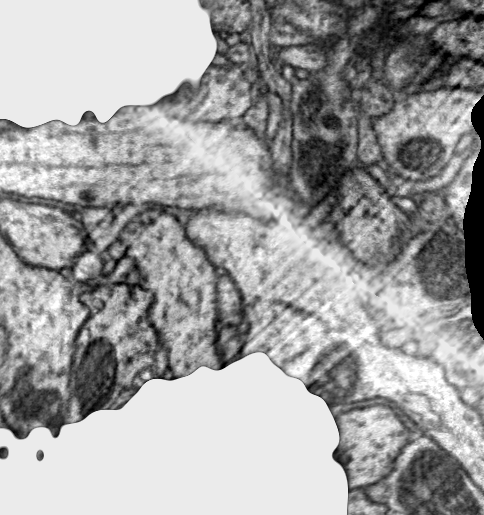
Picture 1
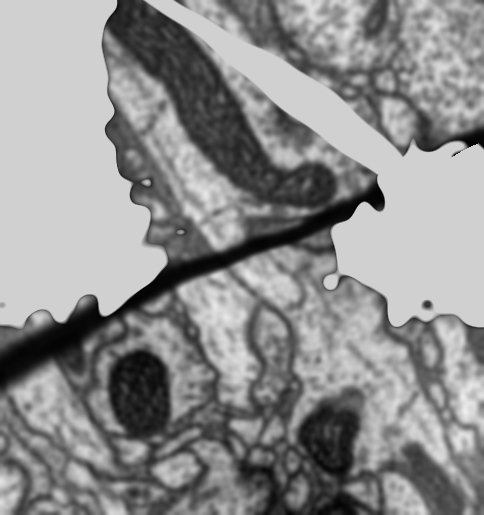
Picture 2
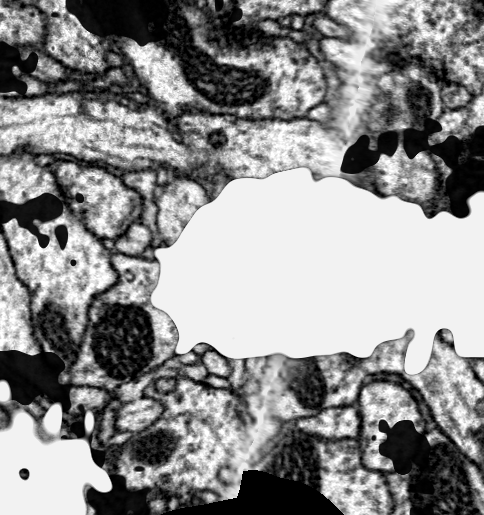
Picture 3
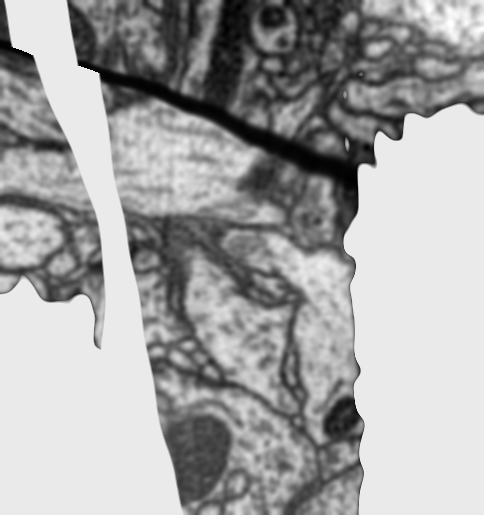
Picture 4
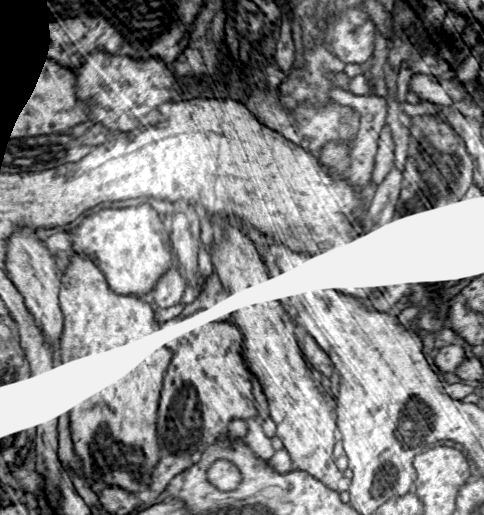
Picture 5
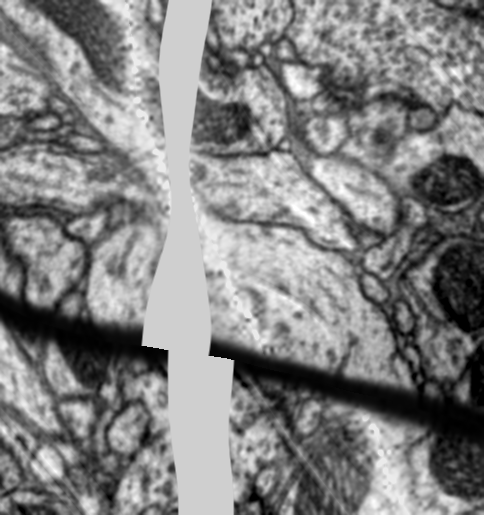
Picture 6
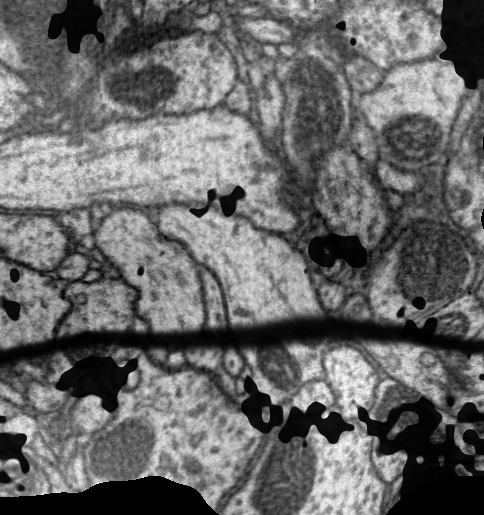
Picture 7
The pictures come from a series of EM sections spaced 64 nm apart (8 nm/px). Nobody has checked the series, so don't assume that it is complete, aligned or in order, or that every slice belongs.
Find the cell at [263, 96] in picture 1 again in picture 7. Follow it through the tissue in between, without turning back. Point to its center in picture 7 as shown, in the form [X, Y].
[240, 100]

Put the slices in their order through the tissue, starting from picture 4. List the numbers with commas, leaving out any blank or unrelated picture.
4, 5, 1, 7, 3, 6, 2

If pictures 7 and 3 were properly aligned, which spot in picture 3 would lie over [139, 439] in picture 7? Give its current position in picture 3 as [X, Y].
[174, 437]

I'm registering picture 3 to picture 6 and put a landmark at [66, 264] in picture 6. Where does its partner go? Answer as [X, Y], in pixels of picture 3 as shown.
[130, 207]

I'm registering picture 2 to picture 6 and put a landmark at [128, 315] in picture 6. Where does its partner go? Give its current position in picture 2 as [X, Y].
[224, 311]

